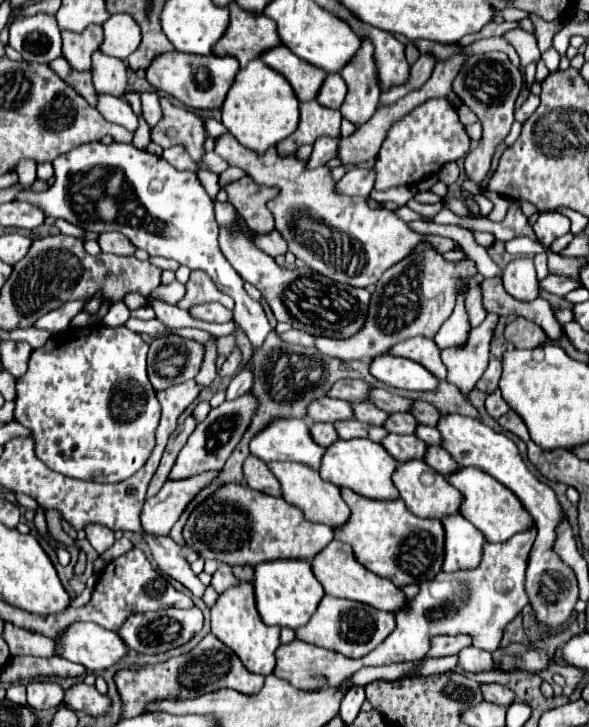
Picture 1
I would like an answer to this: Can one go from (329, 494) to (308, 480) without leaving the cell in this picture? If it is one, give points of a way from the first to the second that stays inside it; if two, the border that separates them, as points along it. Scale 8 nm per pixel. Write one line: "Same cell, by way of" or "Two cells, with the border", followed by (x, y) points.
Same cell, by way of (316, 490)

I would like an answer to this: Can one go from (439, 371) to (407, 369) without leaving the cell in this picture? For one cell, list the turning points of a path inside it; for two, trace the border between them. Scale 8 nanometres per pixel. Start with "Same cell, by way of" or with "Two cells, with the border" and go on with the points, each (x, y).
Two cells, with the border (390, 353), (395, 356), (408, 358), (413, 360), (413, 362), (418, 362), (440, 381)

